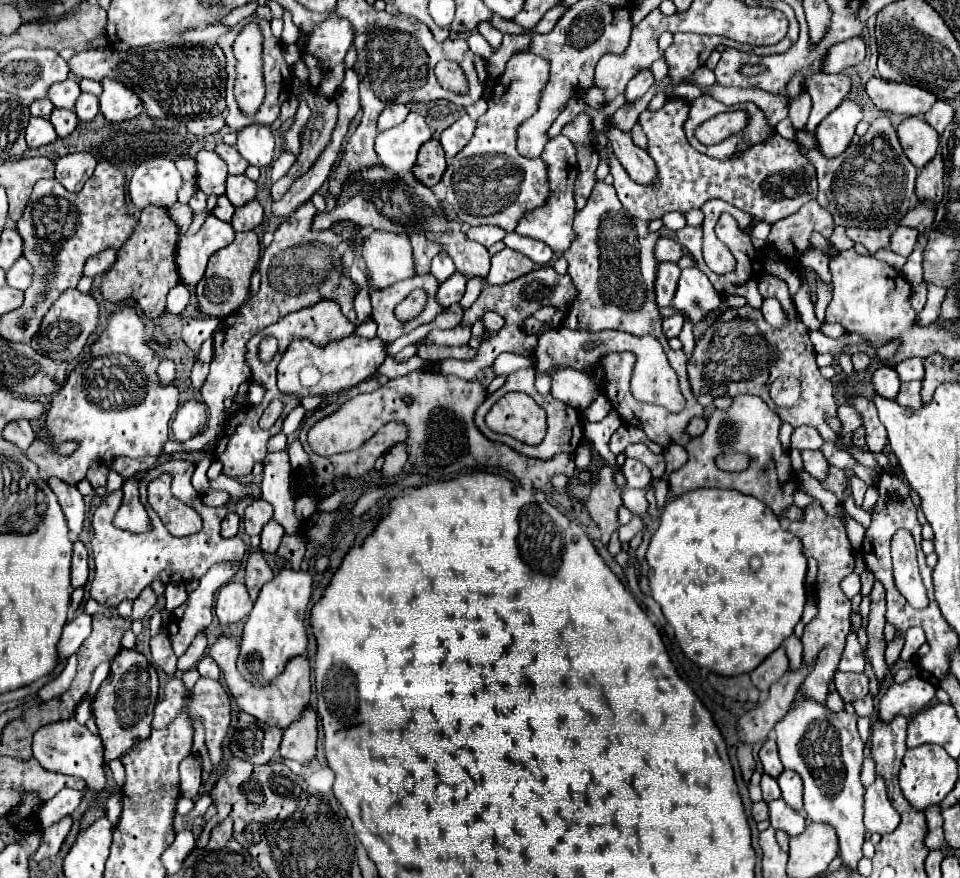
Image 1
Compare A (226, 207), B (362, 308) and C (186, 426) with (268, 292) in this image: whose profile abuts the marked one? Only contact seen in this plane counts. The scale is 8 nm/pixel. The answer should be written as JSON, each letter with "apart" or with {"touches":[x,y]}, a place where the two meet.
{"A":"apart","B":{"touches":[356,295]},"C":{"touches":[206,421]}}

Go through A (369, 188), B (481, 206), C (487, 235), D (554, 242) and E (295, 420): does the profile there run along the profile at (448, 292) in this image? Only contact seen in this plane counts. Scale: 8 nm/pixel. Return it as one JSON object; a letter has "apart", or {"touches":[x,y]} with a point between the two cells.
{"A":{"touches":[461,275]},"B":"apart","C":"apart","D":"apart","E":"apart"}

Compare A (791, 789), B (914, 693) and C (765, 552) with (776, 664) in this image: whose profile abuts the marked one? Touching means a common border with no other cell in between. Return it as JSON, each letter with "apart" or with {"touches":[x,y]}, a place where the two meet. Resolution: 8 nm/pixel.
{"A":"apart","B":"apart","C":{"touches":[765,658]}}

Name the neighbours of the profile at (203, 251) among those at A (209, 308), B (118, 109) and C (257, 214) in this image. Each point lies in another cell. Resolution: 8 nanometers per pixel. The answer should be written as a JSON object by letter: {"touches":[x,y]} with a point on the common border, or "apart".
{"A":{"touches":[213,254]},"B":"apart","C":{"touches":[233,227]}}

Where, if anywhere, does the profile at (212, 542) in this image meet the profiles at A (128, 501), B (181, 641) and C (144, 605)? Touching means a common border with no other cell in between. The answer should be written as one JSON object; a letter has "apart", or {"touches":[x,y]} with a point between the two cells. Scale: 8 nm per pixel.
{"A":{"touches":[144,508]},"B":{"touches":[219,562]},"C":{"touches":[140,591]}}

